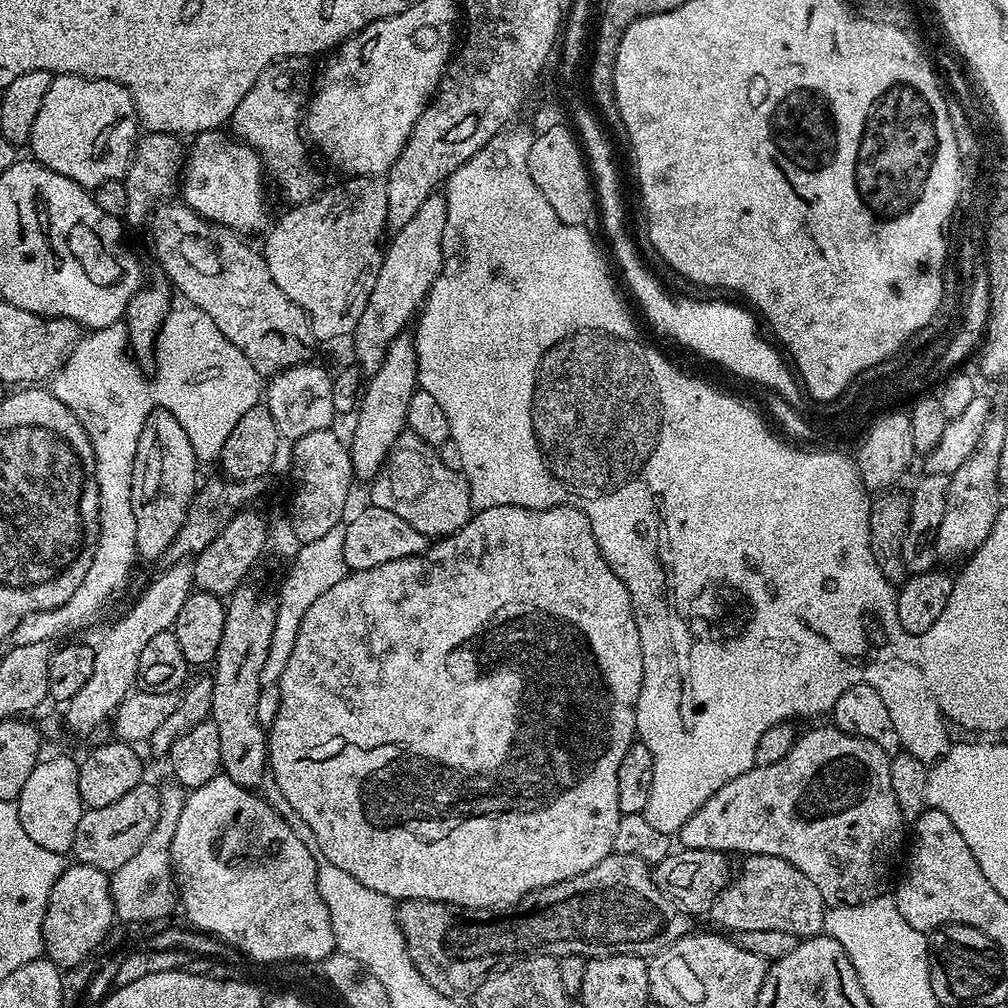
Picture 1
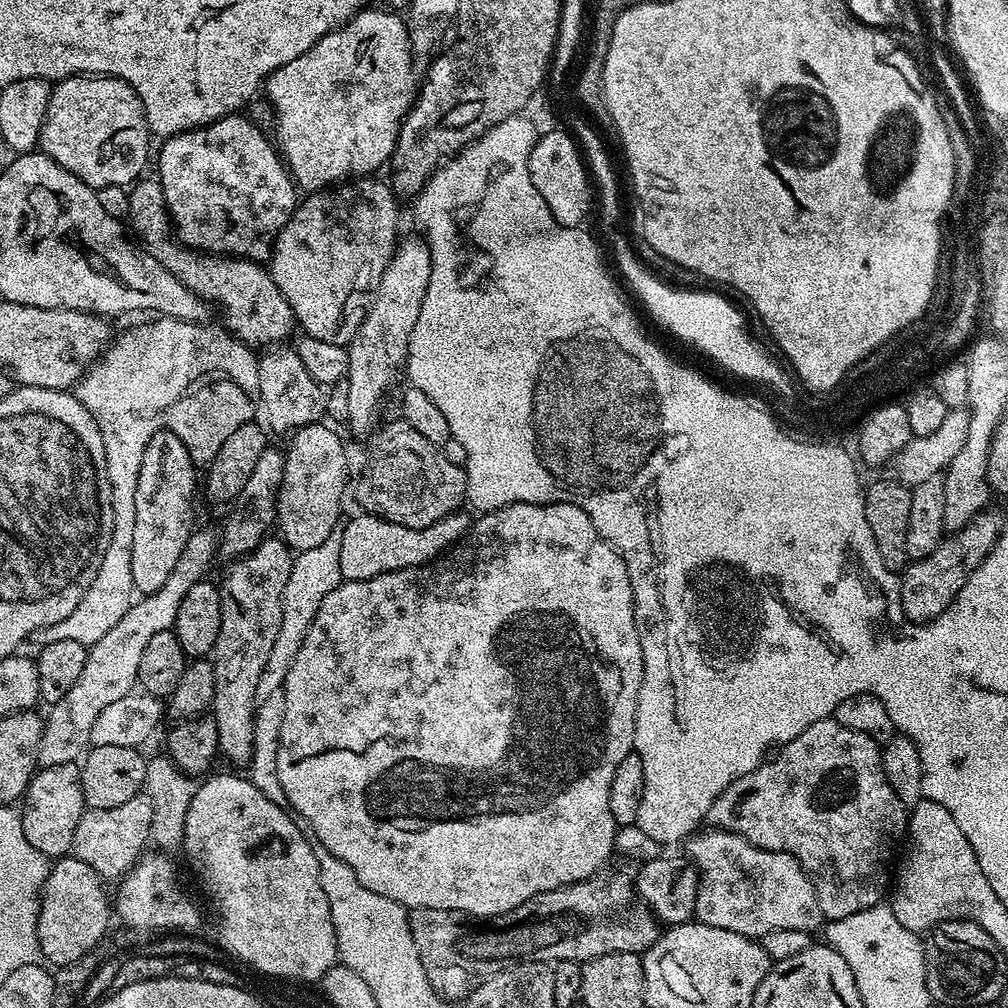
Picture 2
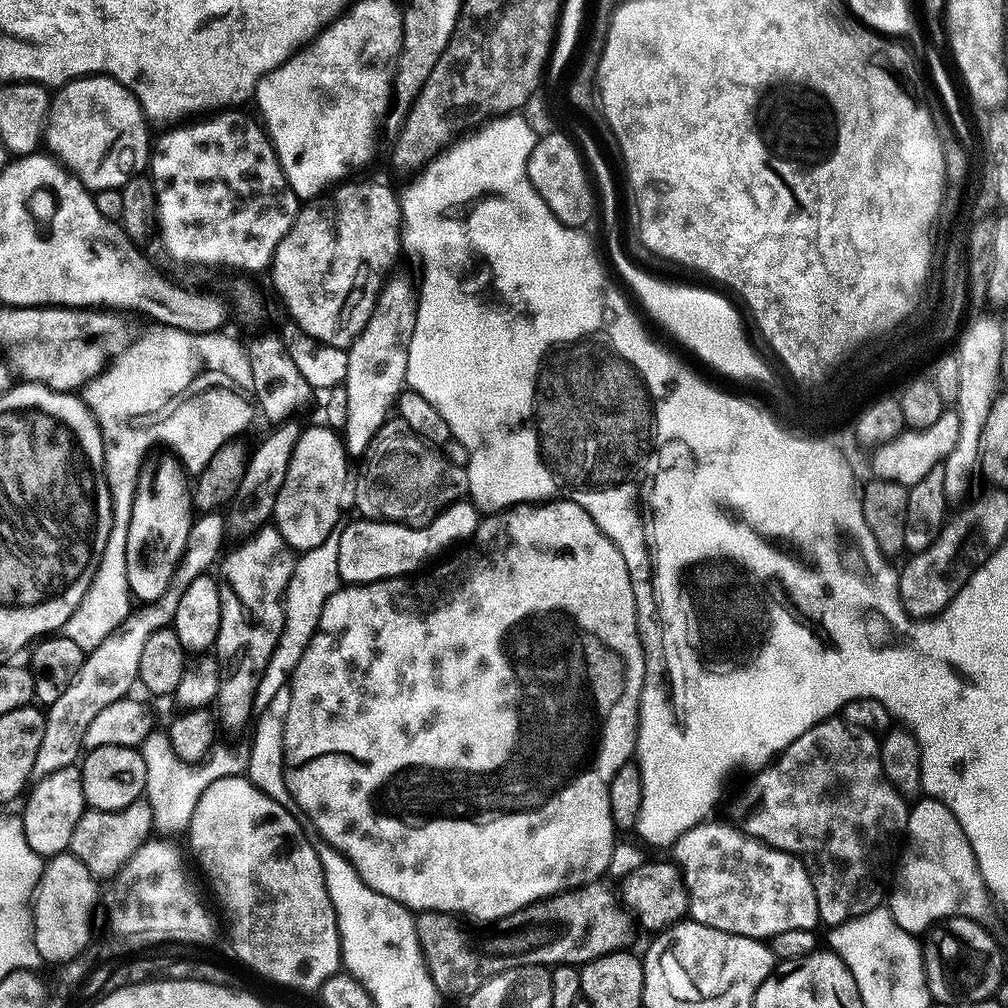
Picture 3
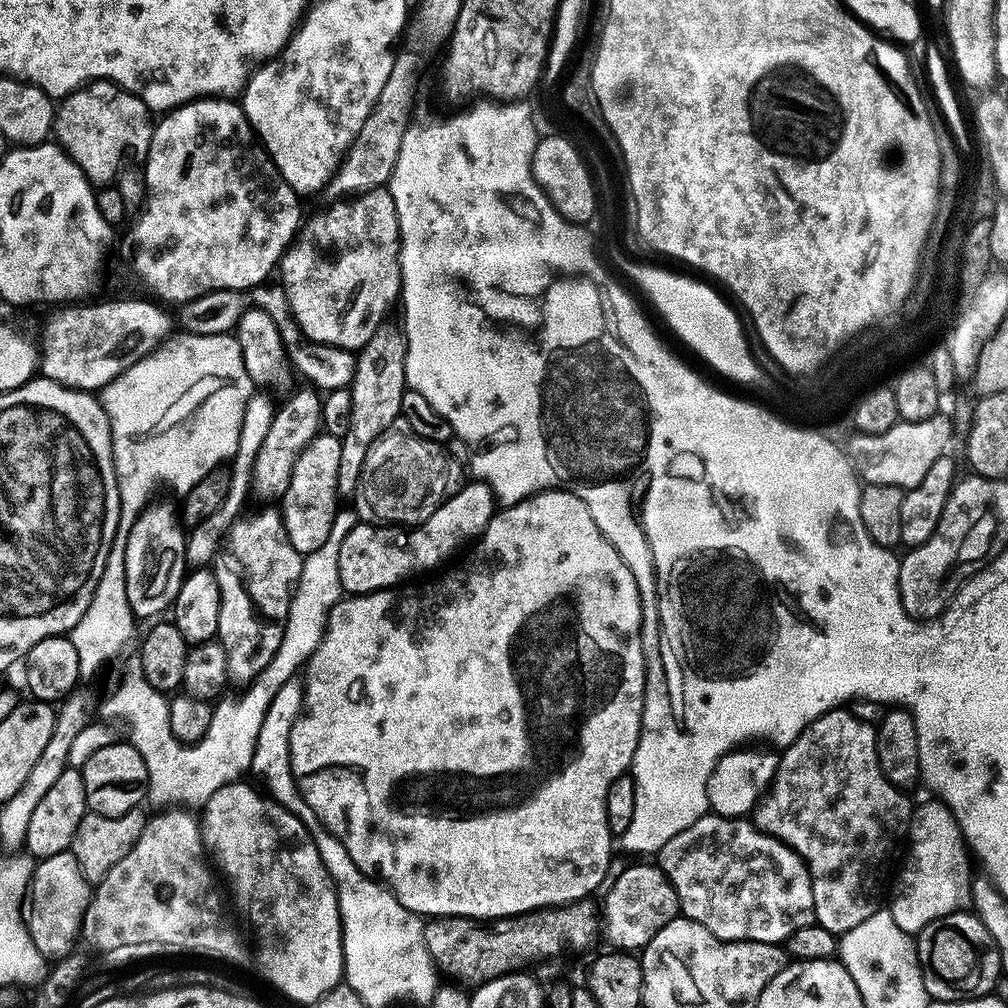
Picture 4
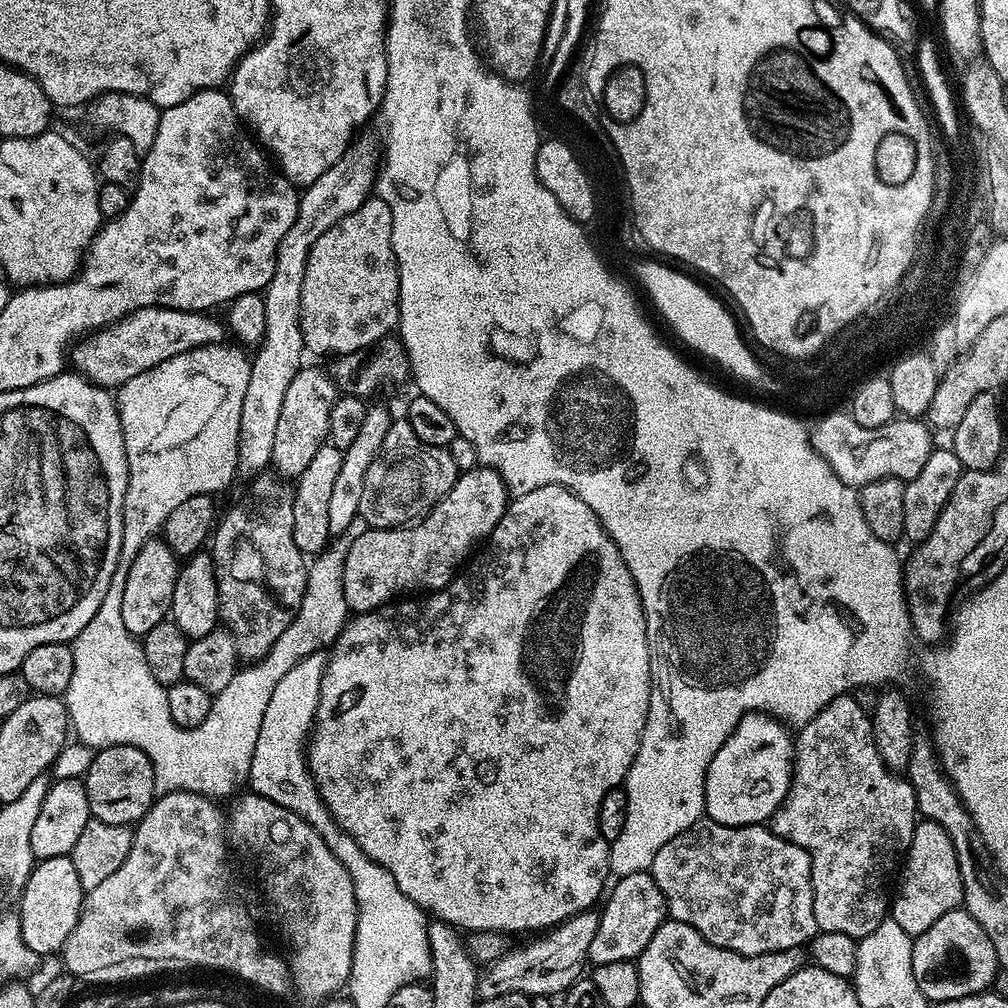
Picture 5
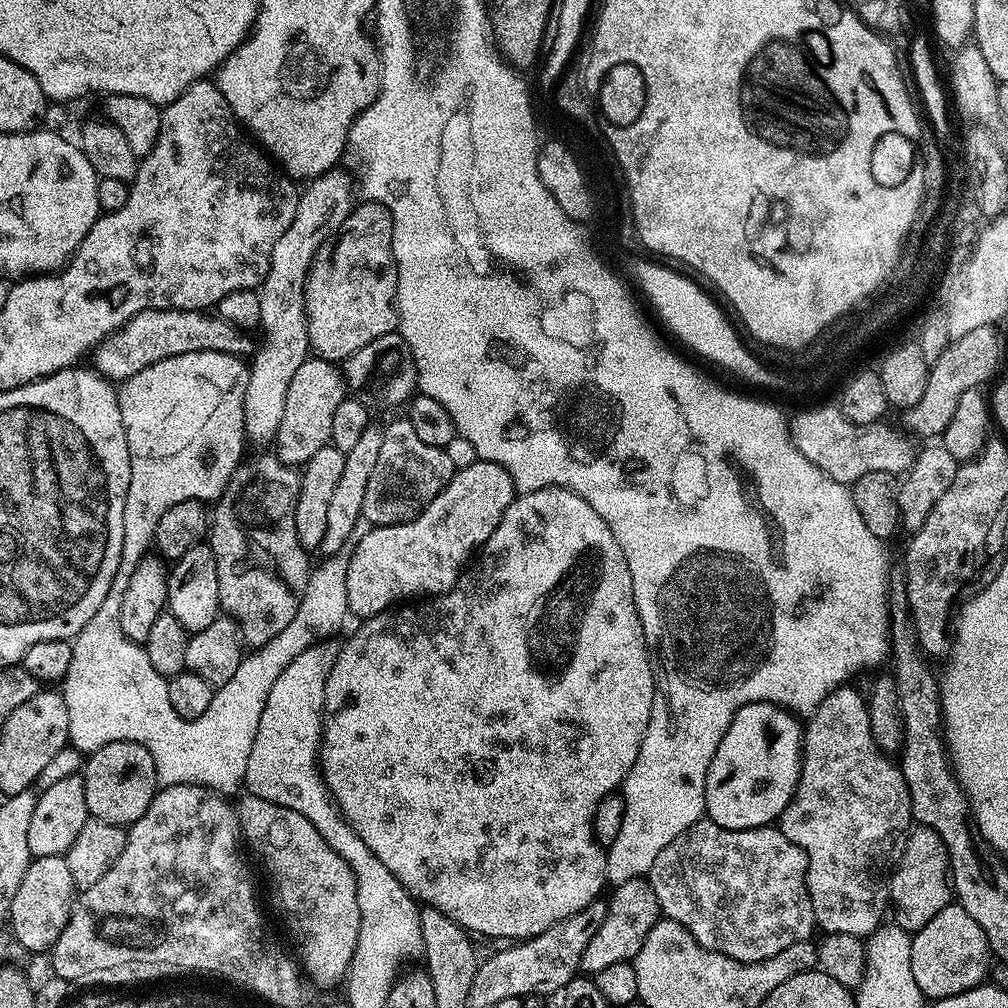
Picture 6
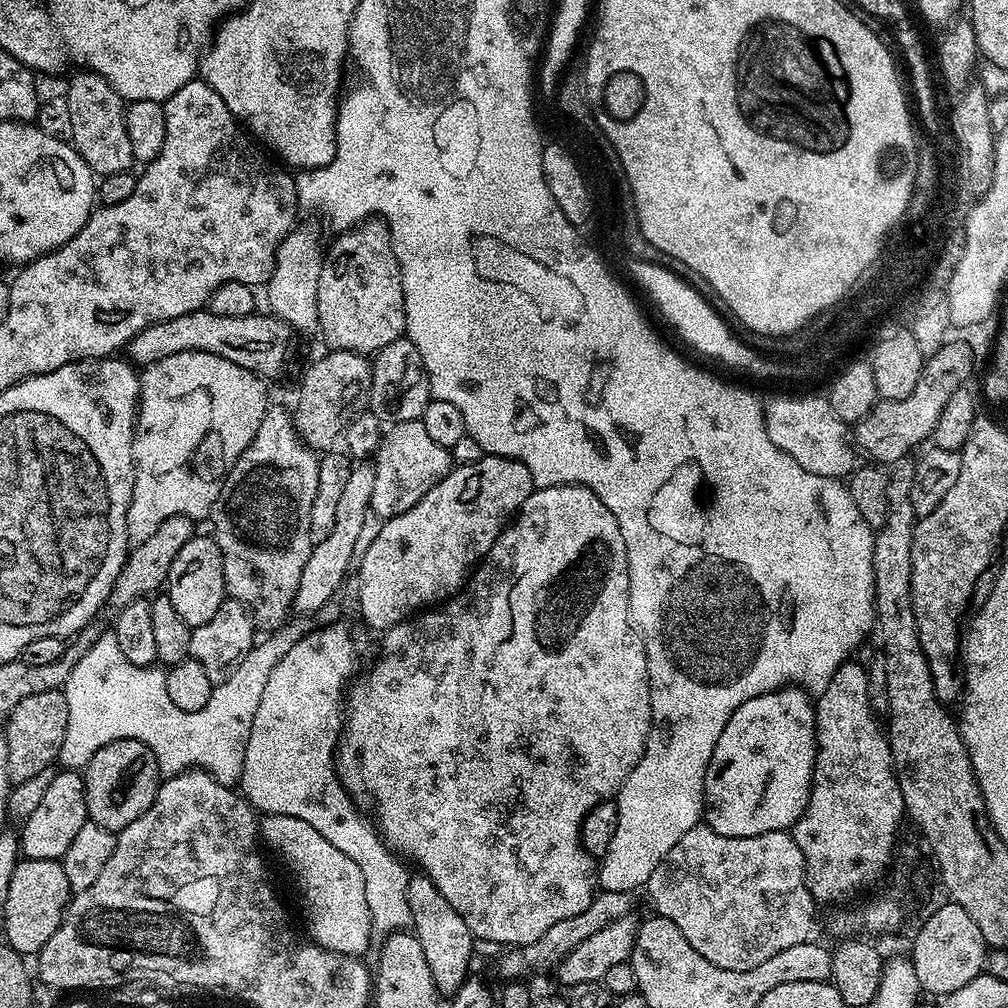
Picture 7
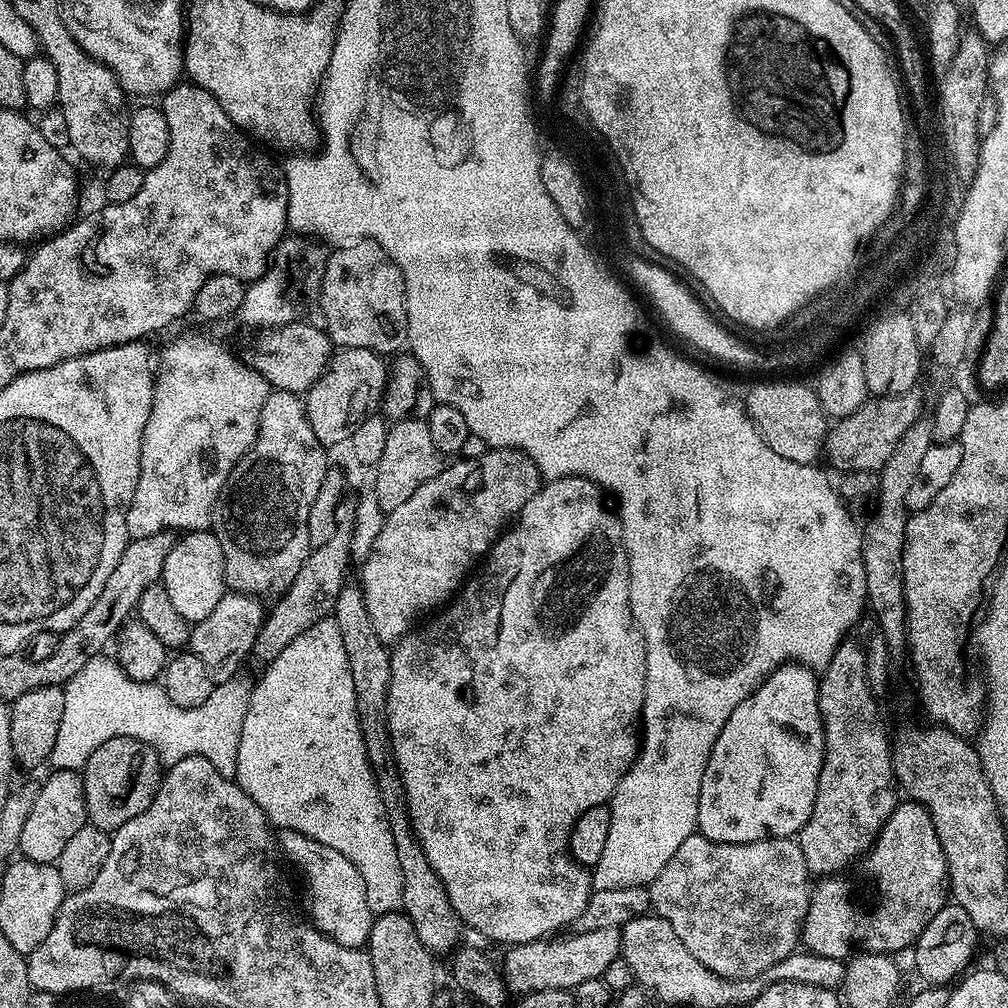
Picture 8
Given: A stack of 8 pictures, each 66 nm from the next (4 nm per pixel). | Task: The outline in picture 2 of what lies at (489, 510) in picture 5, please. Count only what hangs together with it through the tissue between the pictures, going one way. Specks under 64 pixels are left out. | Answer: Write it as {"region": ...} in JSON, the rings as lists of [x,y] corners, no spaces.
{"region":[[[460,510],[452,512],[445,520],[425,528],[407,528],[404,524],[395,524],[380,516],[359,514],[339,529],[342,534],[342,551],[338,553],[338,562],[344,580],[365,580],[403,568],[419,568],[421,564],[437,559],[445,549],[468,535],[470,520],[462,513]]]}

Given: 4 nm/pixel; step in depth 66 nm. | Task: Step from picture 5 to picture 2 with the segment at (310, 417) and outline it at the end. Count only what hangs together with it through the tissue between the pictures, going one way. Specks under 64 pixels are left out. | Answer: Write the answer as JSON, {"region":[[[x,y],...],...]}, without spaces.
{"region":[[[275,446],[265,448],[262,458],[254,462],[254,470],[242,486],[242,490],[236,495],[234,504],[236,508],[228,516],[228,521],[224,524],[223,534],[218,540],[218,552],[222,556],[232,556],[228,558],[239,558],[247,556],[248,553],[258,547],[261,542],[269,535],[277,523],[276,501],[280,490],[280,484],[283,482],[283,466],[285,453]]]}

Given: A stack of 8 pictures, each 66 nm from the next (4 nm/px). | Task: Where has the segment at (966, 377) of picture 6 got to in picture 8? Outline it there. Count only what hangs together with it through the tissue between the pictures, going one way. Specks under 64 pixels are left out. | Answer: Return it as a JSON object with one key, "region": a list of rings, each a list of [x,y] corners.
{"region":[[[919,391],[899,392],[896,396],[872,396],[865,400],[862,406],[858,406],[858,410],[854,410],[854,414],[849,416],[841,416],[828,429],[826,437],[826,460],[833,464],[838,471],[843,474],[851,474],[854,472],[874,472],[879,473],[882,466],[886,466],[886,462],[890,458],[890,454],[894,454],[894,446],[898,446],[898,442],[902,438],[902,434],[906,434],[906,430],[910,430],[910,426],[914,426],[916,420],[921,419],[924,408],[924,400],[919,396]]]}

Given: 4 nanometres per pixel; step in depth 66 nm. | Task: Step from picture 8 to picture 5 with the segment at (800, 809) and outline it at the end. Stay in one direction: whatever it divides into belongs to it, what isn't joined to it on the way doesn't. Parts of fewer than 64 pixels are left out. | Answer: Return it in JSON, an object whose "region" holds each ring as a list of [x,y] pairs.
{"region":[[[748,712],[740,719],[738,726],[722,742],[718,754],[710,758],[710,766],[704,779],[704,810],[707,819],[741,828],[747,824],[764,824],[780,808],[792,785],[792,762],[794,759],[794,736],[789,725],[766,712]]]}

